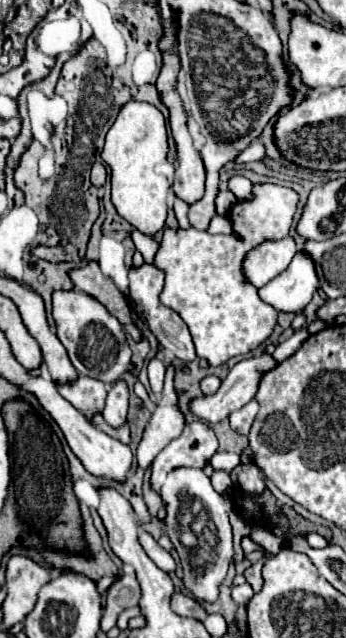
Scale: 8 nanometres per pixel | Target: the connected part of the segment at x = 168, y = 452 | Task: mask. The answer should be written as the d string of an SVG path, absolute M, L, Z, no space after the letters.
M195 420L185 426L183 434L167 444L153 460L151 484L161 488L167 474L175 468L199 468L203 470L218 449L218 441L209 424Z

